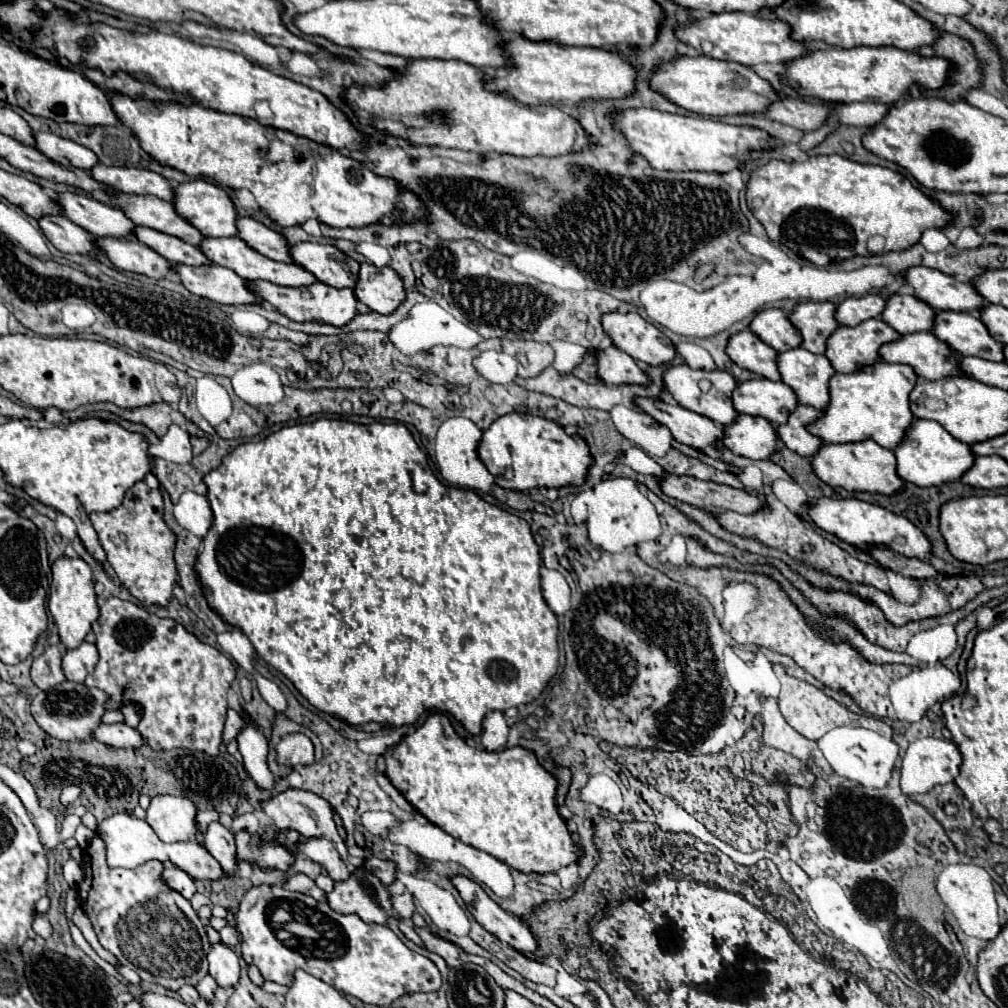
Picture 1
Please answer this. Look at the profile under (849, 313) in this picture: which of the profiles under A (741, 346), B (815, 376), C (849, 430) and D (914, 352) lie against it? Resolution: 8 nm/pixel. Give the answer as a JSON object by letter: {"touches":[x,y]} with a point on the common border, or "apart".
{"A":"apart","B":"apart","C":"apart","D":"apart"}

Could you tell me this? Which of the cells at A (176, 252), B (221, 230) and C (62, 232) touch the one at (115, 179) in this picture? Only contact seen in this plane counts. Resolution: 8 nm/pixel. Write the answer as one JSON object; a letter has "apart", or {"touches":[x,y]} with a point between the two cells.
{"A":"apart","B":{"touches":[174,193]},"C":"apart"}

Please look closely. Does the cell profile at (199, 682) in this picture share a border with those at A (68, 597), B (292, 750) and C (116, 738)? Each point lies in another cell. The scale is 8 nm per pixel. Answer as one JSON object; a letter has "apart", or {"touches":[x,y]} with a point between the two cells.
{"A":{"touches":[97,617]},"B":"apart","C":{"touches":[141,735]}}

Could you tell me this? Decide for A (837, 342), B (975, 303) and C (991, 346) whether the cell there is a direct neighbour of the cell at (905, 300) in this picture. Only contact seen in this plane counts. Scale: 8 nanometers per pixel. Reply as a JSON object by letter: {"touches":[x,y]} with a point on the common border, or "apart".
{"A":{"touches":[889,326]},"B":{"touches":[925,302]},"C":{"touches":[932,321]}}

